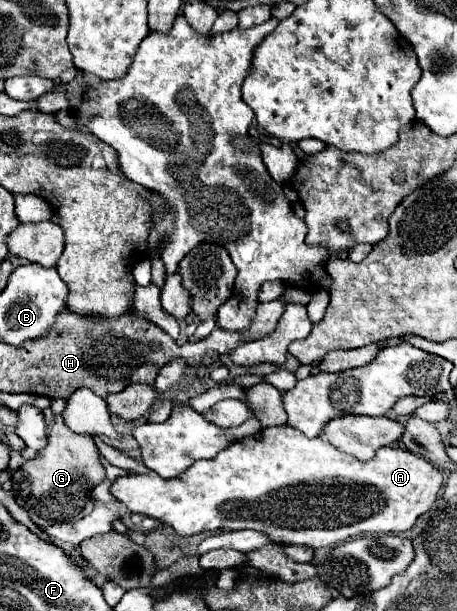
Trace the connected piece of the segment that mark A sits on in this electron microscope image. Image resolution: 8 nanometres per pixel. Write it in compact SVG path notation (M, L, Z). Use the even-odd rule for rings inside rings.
M283 424L263 428L259 436L231 442L215 460L197 460L189 472L179 478L165 480L155 472L129 474L115 480L111 492L129 508L129 512L157 518L173 526L179 536L251 528L267 534L275 542L321 548L335 546L361 534L397 534L411 530L417 518L437 500L441 484L441 472L409 450L387 446L379 448L369 462L361 462L355 456L337 450L331 442L321 438L311 440L303 432Z

